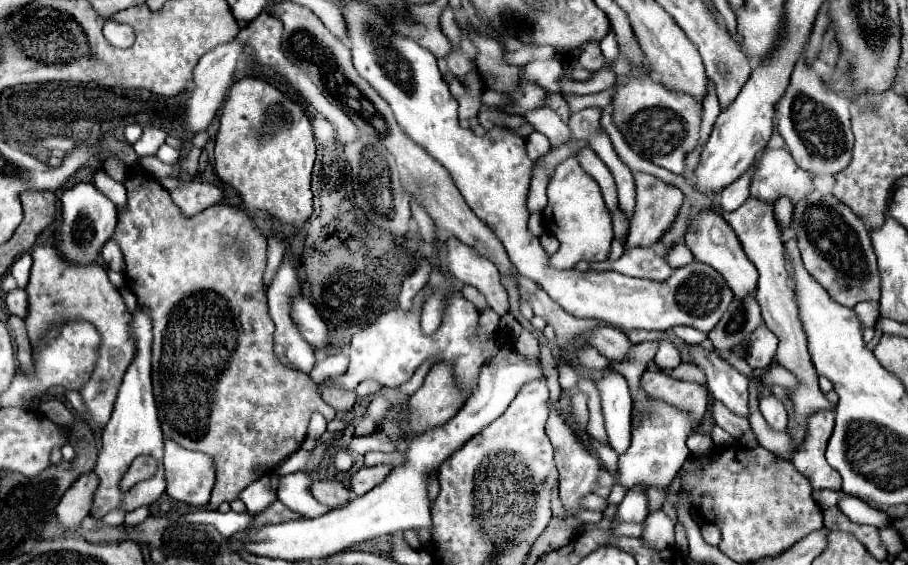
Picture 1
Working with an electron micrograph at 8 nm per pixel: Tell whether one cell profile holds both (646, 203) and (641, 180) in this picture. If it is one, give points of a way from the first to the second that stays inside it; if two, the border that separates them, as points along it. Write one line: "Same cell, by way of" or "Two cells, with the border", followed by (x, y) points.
Same cell, by way of (645, 197)

